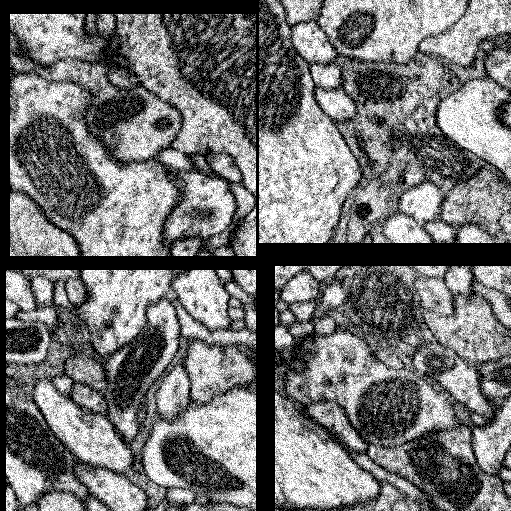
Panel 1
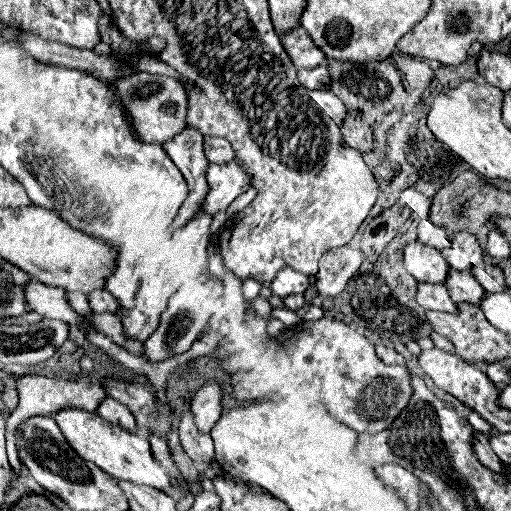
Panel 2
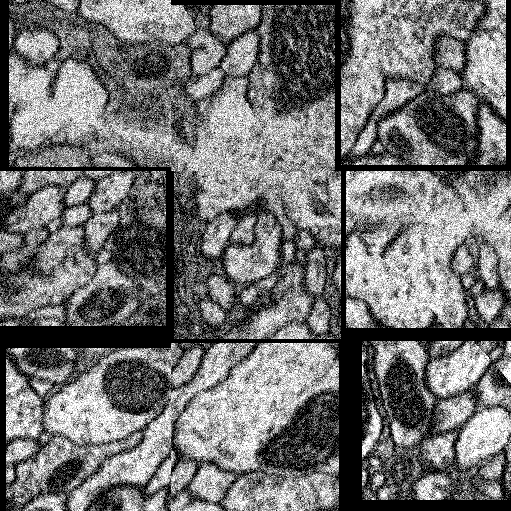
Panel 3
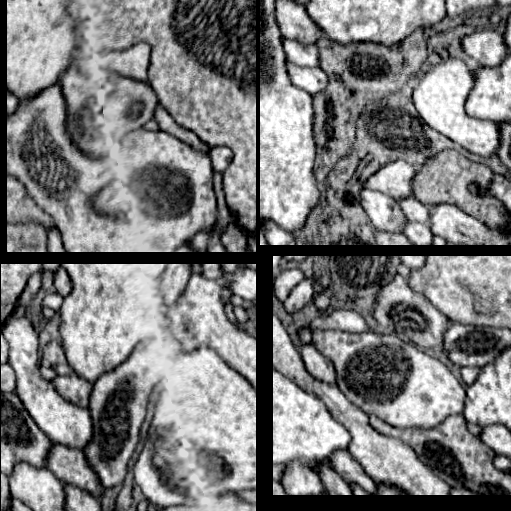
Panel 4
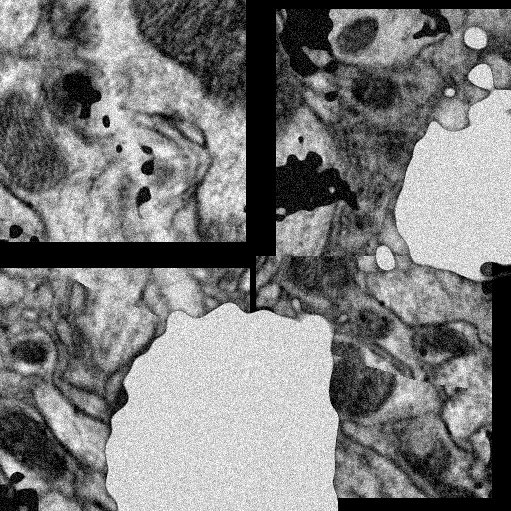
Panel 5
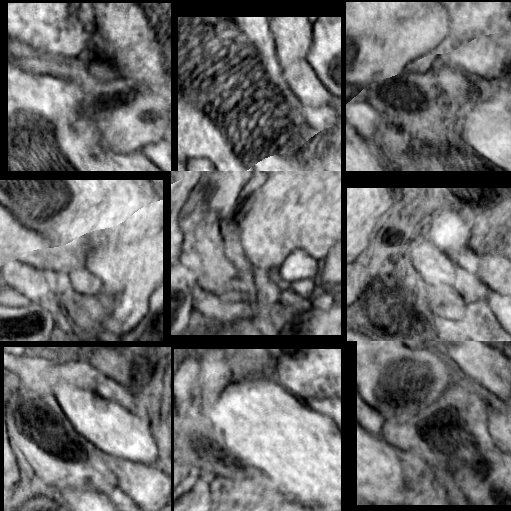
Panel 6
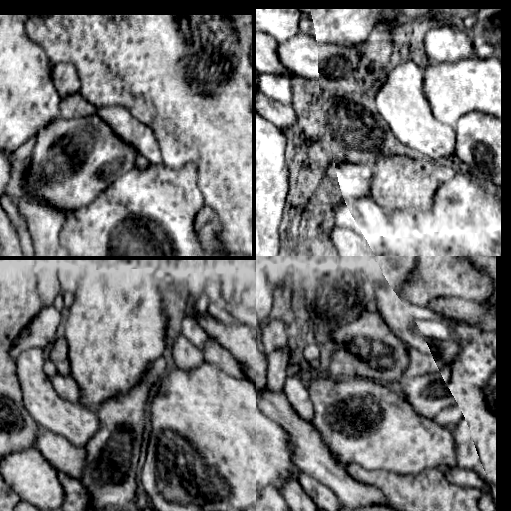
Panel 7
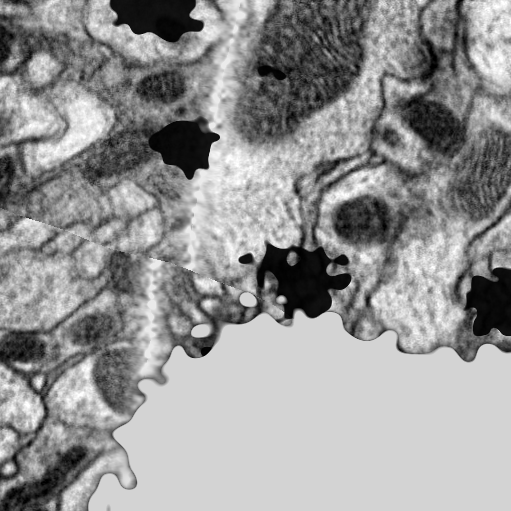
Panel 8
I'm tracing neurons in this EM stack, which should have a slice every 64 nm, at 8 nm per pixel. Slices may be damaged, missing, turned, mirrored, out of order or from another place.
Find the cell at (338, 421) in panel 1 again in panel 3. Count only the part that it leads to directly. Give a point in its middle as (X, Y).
(189, 363)

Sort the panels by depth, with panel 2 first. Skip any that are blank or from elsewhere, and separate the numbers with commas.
2, 6, 1, 5, 8, 4, 3, 7

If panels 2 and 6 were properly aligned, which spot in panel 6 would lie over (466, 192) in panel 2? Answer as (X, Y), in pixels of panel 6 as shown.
(508, 222)

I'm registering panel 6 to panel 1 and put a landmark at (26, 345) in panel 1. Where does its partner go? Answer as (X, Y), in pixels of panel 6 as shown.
(30, 334)

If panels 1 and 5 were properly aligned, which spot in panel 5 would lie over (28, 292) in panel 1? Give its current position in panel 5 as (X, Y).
(35, 302)

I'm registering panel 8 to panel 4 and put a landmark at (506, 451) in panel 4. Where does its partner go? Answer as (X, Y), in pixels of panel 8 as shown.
(2, 457)

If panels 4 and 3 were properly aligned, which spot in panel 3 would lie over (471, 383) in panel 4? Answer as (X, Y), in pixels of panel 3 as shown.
(38, 396)

